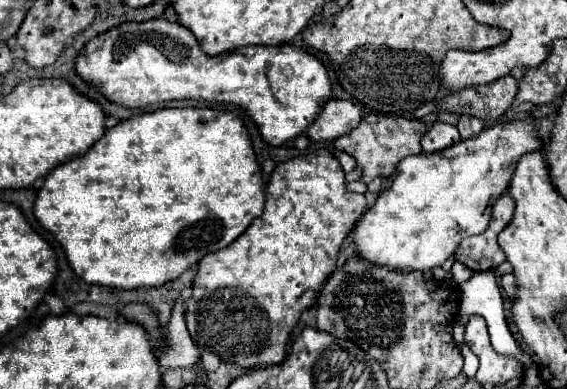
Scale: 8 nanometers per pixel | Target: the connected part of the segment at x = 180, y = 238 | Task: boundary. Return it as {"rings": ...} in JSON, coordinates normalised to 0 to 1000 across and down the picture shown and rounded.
{"rings":[[[325,275],[325,280],[282,280],[272,290],[250,290],[236,296],[222,311],[212,311],[198,332],[187,332],[180,357],[159,378],[141,404],[131,404],[99,434],[92,434],[78,455],[78,476],[63,501],[60,517],[60,558],[67,573],[88,594],[99,620],[109,630],[116,645],[120,676],[131,692],[138,712],[145,712],[152,728],[166,733],[187,733],[187,738],[205,738],[205,743],[243,743],[243,738],[282,738],[296,722],[314,717],[328,692],[346,681],[363,650],[388,645],[402,635],[434,584],[459,558],[466,542],[466,465],[459,445],[459,424],[451,414],[437,337],[423,301],[409,285],[377,285],[377,280],[342,280],[342,275]]]}

